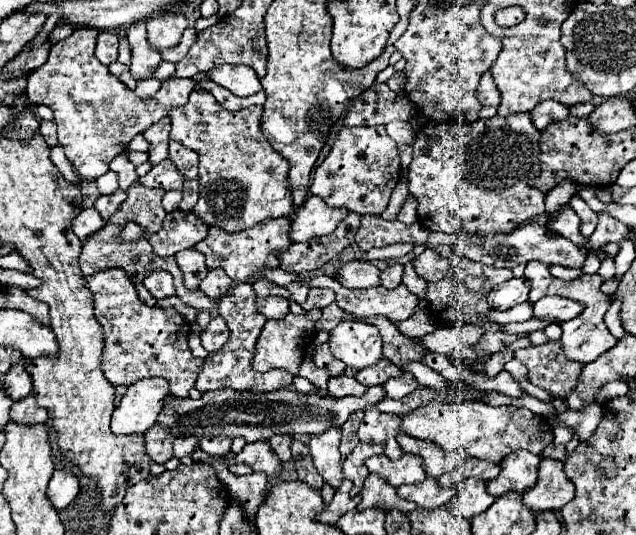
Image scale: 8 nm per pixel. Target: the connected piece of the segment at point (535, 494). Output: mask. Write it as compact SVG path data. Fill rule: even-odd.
M542 460L538 466L538 482L522 494L524 504L534 510L560 510L574 498L574 486L564 474L564 464L558 460Z

